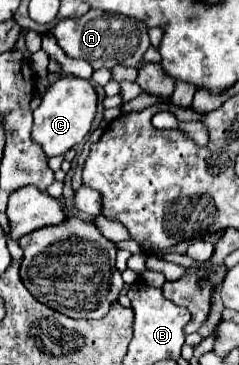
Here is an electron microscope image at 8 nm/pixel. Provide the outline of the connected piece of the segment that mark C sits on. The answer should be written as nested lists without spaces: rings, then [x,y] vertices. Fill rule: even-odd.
[[[77,77],[59,79],[47,89],[47,93],[41,99],[41,105],[33,111],[35,117],[35,125],[31,131],[33,141],[41,145],[47,157],[65,155],[69,149],[85,141],[95,117],[95,107],[97,107],[97,93],[89,81]]]

